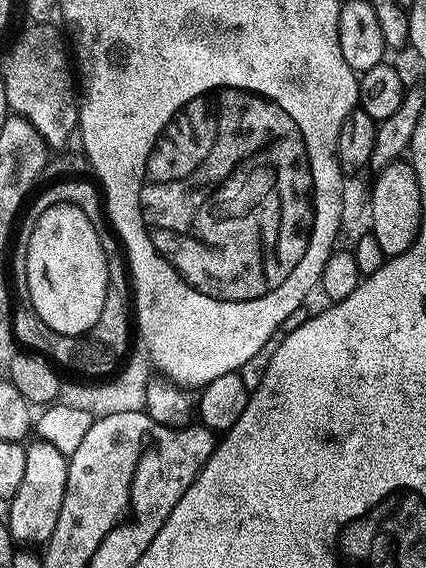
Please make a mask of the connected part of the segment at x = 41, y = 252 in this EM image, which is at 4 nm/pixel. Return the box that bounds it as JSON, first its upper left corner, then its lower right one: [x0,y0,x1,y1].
[27,205,107,336]

